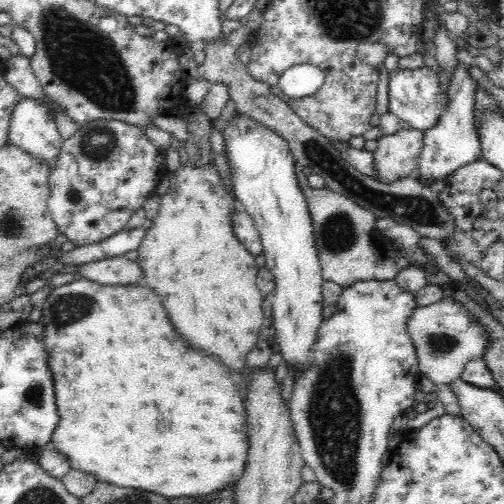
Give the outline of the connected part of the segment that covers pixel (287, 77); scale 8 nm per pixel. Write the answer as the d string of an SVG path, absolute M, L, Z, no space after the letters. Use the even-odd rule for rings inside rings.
M296 64L280 75L279 85L282 92L290 97L299 99L314 94L324 82L324 73L310 64Z

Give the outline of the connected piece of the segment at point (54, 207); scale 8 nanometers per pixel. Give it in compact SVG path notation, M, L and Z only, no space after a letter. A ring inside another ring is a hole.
M106 119L83 124L76 134L62 142L59 155L48 174L48 212L56 223L56 230L80 246L94 244L126 229L134 211L142 208L150 196L165 186L165 177L169 175L165 156L165 150L150 143L140 127L121 120Z

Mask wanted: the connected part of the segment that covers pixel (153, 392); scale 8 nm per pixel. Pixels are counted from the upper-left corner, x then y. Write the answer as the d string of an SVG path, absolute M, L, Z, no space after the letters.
M81 277L58 286L40 305L42 316L39 320L44 325L44 345L48 351L48 367L52 369L57 412L60 420L53 433L51 444L62 451L74 470L92 472L102 482L110 482L126 488L142 488L156 492L160 496L170 498L186 498L186 496L208 496L224 490L226 486L236 486L248 456L248 432L246 432L246 412L240 402L238 388L234 386L230 372L220 360L214 356L206 356L188 346L188 342L174 330L170 324L160 297L145 284L101 285Z

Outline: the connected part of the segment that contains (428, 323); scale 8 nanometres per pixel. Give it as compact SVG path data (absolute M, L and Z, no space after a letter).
M443 297L434 304L414 308L406 322L408 335L418 352L420 376L429 378L435 385L449 385L461 376L467 362L480 359L488 348L488 329L468 312L460 301L452 297Z

